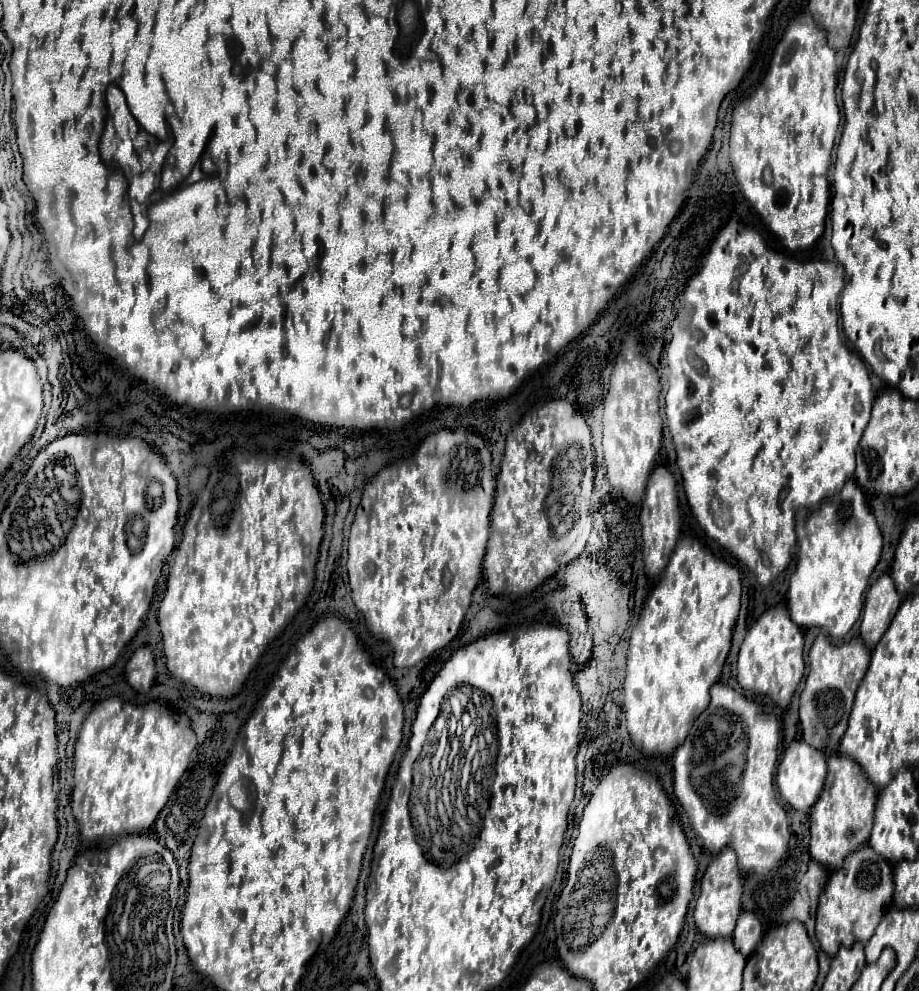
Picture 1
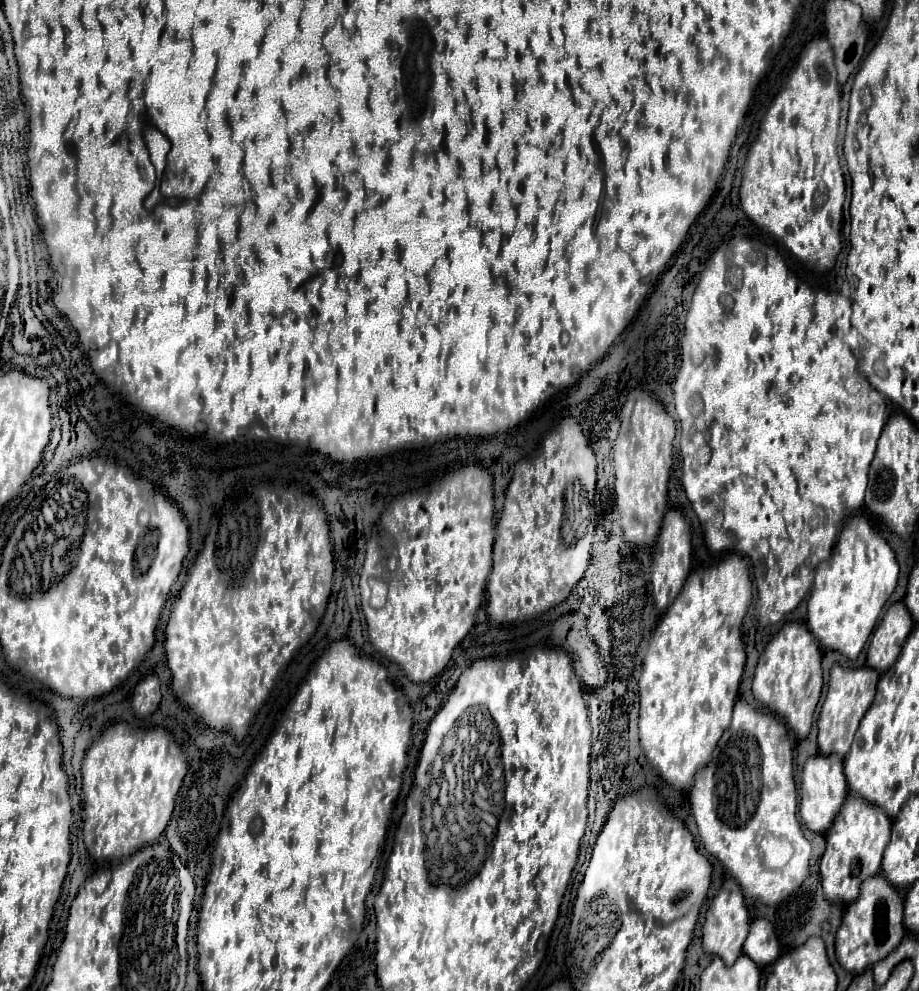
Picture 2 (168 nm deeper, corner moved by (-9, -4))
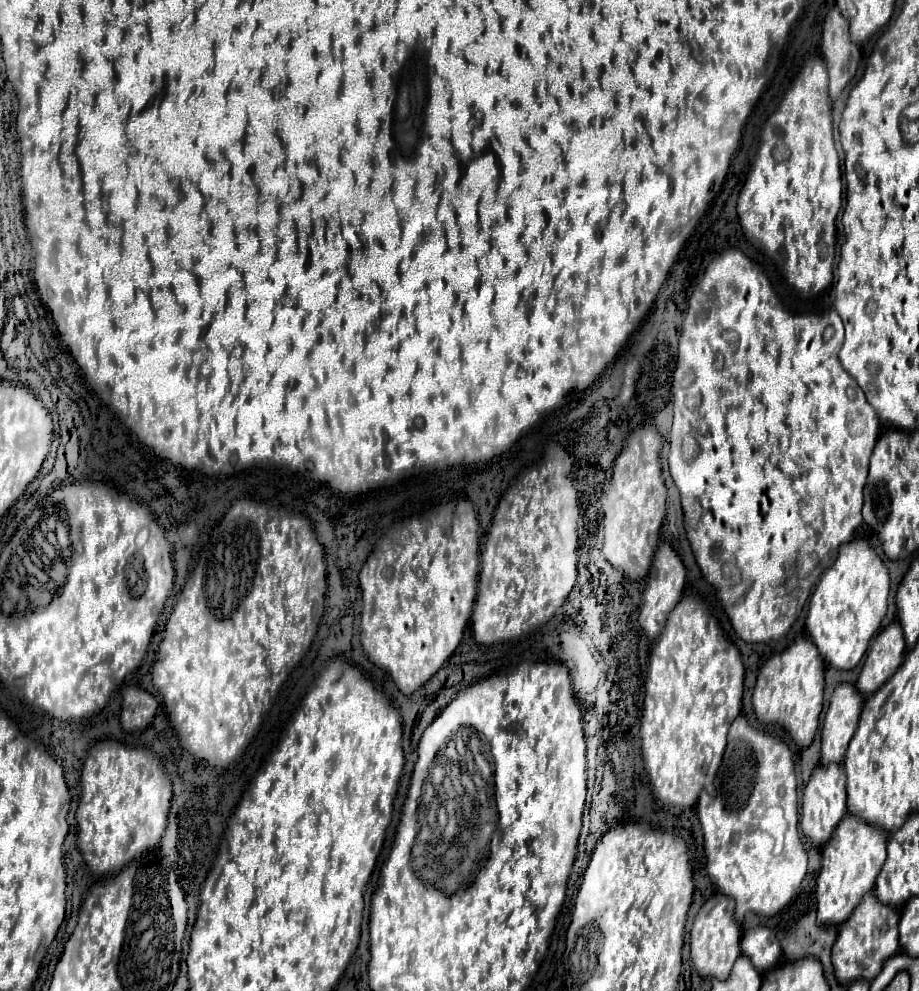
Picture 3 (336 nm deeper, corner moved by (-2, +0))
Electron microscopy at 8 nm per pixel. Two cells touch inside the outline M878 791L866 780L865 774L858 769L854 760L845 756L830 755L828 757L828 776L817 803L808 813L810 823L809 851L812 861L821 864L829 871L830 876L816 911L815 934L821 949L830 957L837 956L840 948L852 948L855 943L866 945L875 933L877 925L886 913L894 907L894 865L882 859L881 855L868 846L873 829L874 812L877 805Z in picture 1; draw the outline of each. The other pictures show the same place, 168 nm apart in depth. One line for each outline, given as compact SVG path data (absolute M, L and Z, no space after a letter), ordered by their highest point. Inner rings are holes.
M845 756L828 757L828 776L817 803L808 813L810 823L809 851L812 861L821 864L826 871L833 873L844 867L848 859L858 848L868 845L873 829L874 812L878 791L866 780L865 774L858 769L854 760Z
M865 845L845 859L840 871L830 873L819 897L816 911L815 934L821 949L830 957L837 956L840 948L852 948L855 943L866 945L877 925L894 907L894 865Z

